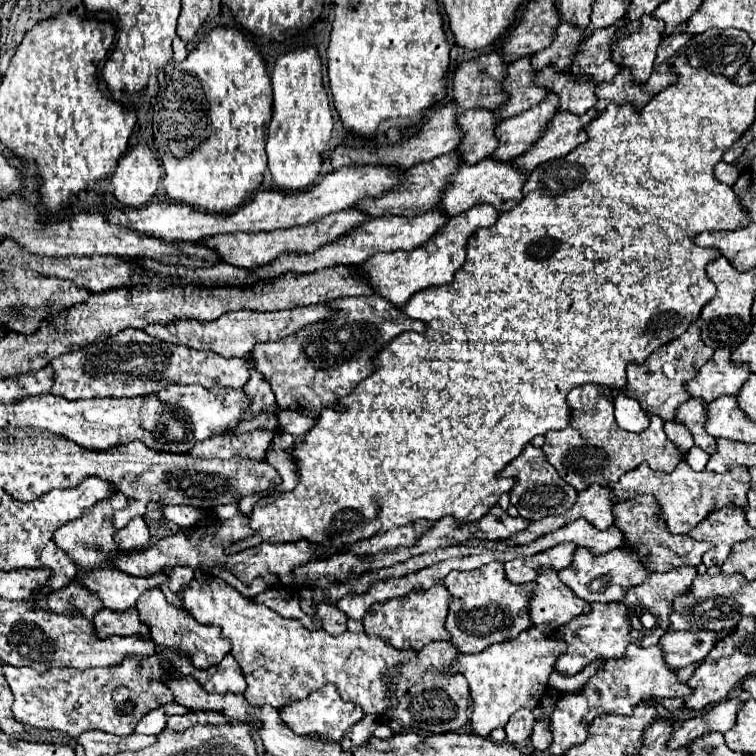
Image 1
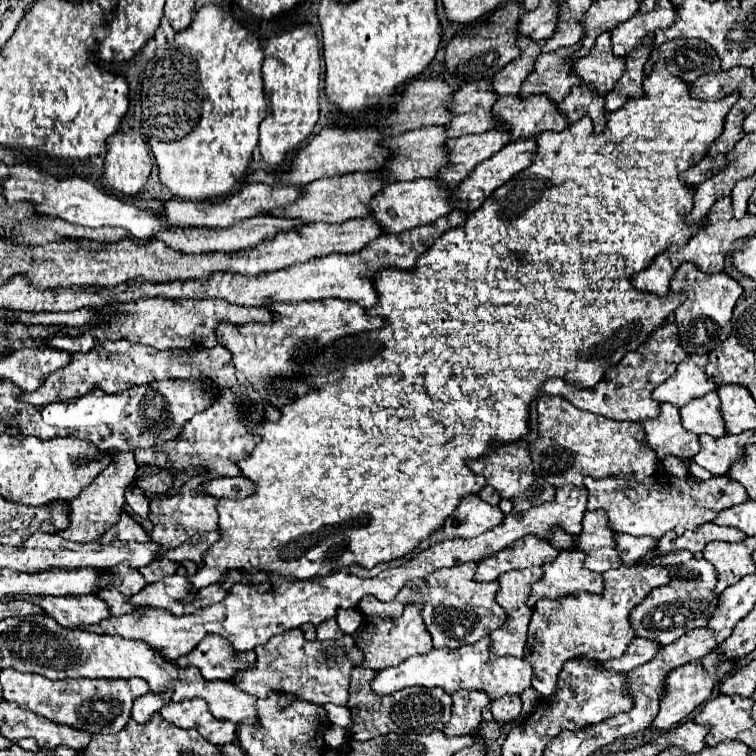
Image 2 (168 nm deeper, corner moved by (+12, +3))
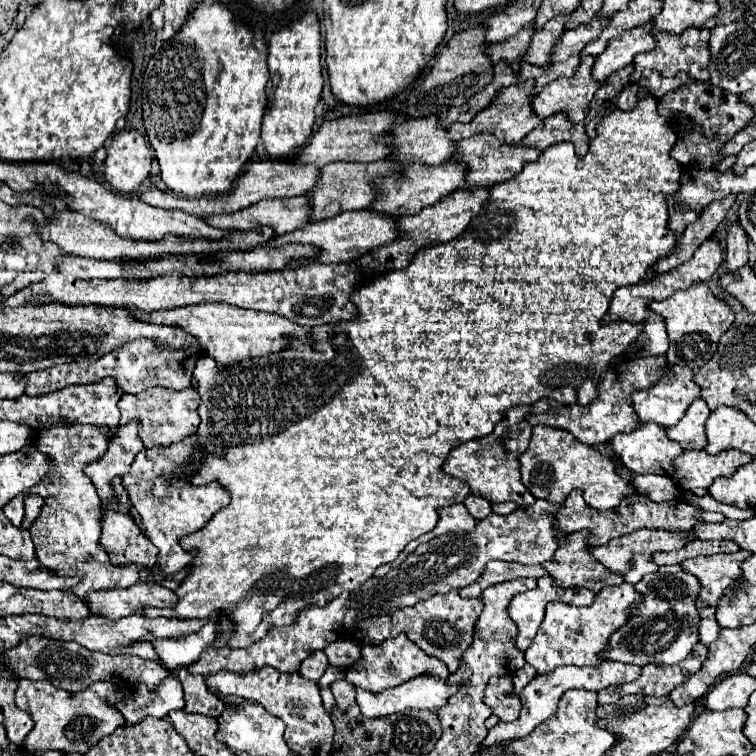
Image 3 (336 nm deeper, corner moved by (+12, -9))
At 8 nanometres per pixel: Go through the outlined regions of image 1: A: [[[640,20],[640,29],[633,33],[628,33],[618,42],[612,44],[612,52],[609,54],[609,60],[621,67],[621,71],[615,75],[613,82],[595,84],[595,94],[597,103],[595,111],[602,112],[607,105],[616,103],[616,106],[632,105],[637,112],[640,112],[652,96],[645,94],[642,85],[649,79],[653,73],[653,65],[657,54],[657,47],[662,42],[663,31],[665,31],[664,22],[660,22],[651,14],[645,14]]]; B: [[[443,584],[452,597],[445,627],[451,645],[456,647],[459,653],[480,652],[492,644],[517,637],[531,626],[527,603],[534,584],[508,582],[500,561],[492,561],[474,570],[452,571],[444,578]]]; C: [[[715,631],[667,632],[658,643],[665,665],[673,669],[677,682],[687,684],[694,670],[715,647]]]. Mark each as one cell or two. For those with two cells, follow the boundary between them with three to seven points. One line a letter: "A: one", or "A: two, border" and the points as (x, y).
A: two, border (622, 69), (625, 68), (630, 73), (632, 80), (641, 85)
B: one
C: two, border (700, 662), (691, 662), (673, 670)

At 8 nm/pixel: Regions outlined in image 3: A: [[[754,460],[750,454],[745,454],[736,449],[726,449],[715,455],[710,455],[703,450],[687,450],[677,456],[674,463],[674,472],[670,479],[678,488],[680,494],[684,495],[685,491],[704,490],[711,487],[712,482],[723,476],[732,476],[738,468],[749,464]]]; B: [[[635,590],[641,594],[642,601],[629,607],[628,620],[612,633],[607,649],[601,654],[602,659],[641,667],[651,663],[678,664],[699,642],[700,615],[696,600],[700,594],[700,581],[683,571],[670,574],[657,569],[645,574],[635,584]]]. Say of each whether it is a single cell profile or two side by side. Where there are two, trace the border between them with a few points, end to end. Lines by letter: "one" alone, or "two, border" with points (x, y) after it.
A: one
B: one

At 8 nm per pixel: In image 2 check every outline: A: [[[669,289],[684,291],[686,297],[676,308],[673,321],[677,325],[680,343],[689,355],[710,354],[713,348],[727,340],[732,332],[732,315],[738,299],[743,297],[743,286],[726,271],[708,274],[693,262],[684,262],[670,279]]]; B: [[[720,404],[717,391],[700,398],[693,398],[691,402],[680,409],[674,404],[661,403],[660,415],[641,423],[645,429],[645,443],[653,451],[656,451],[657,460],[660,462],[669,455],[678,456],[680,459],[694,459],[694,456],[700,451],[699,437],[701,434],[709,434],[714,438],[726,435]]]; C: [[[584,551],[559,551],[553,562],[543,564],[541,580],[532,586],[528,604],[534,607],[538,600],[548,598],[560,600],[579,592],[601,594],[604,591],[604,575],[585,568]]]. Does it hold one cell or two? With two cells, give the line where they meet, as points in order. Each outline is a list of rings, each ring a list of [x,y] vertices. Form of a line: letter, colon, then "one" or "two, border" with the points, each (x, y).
A: one
B: two, border (679, 409), (680, 422), (699, 436)
C: one

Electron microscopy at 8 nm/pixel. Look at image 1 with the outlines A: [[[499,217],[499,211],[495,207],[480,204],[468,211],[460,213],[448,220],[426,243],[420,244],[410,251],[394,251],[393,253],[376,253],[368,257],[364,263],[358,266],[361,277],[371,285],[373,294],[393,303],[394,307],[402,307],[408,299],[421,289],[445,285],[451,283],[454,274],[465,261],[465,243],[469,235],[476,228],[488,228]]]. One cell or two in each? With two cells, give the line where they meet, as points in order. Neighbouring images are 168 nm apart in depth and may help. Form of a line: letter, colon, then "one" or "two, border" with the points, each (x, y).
A: one

